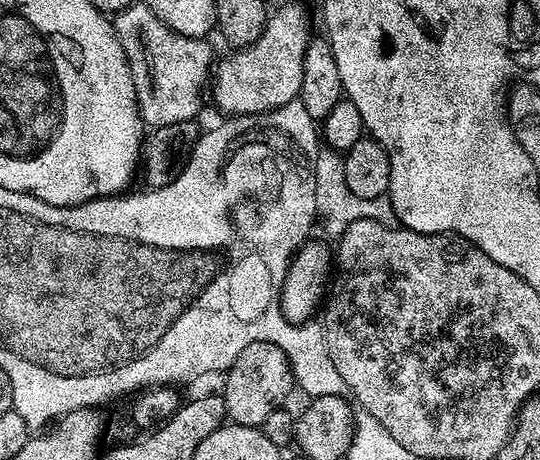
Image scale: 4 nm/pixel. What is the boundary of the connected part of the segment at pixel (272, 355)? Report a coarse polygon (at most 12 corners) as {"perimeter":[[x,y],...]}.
{"perimeter":[[249,344],[225,371],[226,417],[262,427],[295,386],[285,352]]}

